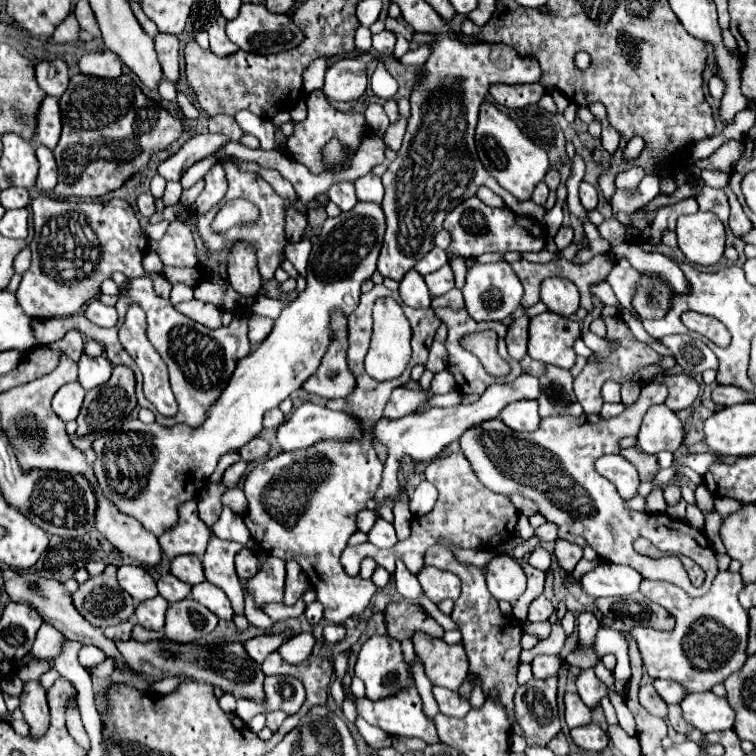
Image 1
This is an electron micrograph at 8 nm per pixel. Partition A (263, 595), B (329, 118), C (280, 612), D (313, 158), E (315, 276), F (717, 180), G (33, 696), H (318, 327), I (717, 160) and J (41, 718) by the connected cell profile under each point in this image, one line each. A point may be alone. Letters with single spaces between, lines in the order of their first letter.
A
B D
C
E H
F
G J
I

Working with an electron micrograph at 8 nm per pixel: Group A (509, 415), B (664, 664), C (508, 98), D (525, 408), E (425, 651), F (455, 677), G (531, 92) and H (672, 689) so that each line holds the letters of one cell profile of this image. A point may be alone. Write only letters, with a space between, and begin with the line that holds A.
A D
B
C G
E F
H

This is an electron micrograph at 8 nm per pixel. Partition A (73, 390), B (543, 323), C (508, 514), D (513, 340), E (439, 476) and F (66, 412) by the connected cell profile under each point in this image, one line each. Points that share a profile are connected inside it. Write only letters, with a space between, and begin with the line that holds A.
A F
B
C E
D

